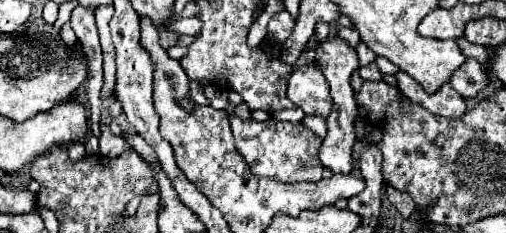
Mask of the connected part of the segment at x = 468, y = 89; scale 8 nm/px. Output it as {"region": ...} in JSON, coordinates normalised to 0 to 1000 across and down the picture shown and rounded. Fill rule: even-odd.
{"region":[[[921,253],[889,330],[889,365],[913,408],[913,416],[937,416],[949,382],[957,382],[964,356],[964,330],[953,296],[953,279],[941,253]]]}

